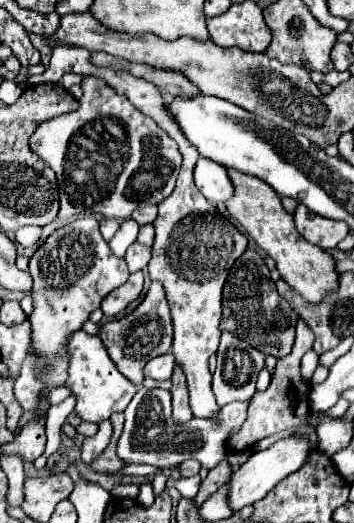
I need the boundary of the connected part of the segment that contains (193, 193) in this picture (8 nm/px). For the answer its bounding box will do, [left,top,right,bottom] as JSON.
[28,39,246,417]

